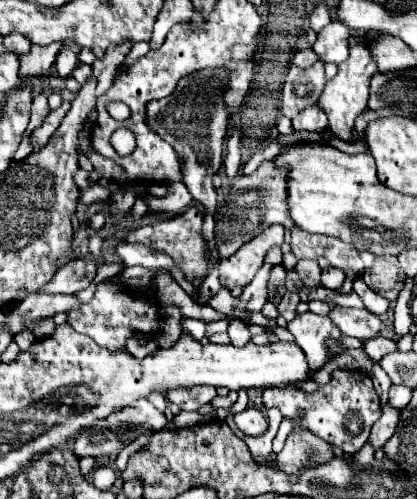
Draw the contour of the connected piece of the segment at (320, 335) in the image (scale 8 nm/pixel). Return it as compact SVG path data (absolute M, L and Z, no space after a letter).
M313 313L297 315L289 323L287 329L293 333L295 343L303 349L311 371L319 371L325 363L331 361L331 357L329 357L331 353L329 353L329 349L325 345L327 339L339 341L346 349L357 349L358 346L362 346L359 339L343 335L333 325L331 319L319 317L319 315L313 315Z

